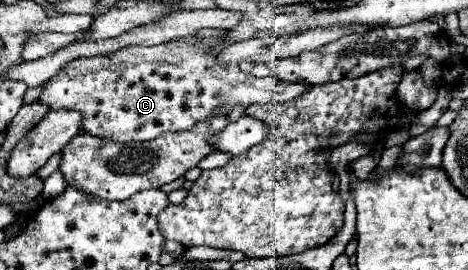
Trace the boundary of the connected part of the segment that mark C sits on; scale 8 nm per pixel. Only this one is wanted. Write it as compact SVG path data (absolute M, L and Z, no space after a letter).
M166 42L158 46L130 46L116 54L108 56L92 56L70 62L62 72L48 80L44 92L40 94L40 102L50 108L74 108L84 114L82 130L92 136L108 138L108 140L152 140L166 132L192 128L198 120L208 118L216 108L222 108L228 114L236 104L266 104L266 102L288 102L306 92L304 84L282 82L276 76L256 78L252 74L244 74L238 68L218 68L216 58L210 52L202 52L196 44L188 42Z

